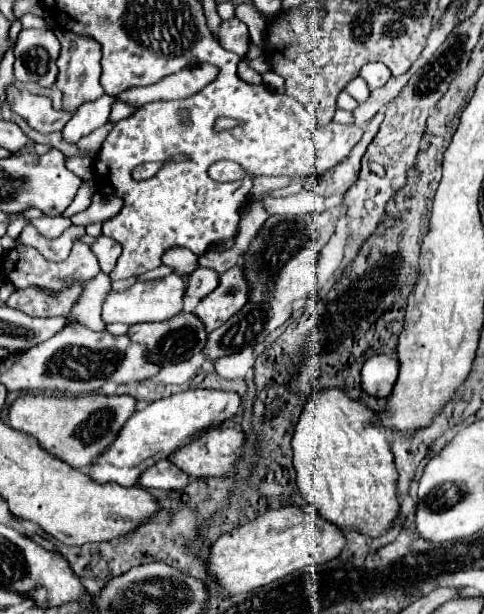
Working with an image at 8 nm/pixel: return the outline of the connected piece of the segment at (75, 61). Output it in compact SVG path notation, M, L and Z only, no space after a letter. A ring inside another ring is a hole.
M55 31L59 43L61 43L61 55L57 59L59 75L57 75L57 87L63 93L63 109L69 113L75 113L83 103L99 99L105 91L99 83L101 77L101 45L89 37L79 37L71 31Z

